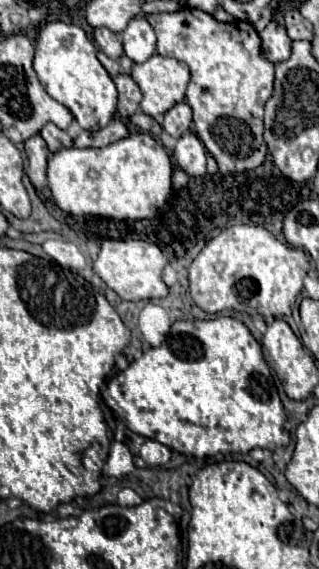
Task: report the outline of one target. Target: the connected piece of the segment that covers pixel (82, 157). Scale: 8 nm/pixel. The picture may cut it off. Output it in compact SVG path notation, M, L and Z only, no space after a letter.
M132 133L130 137L106 145L102 149L78 149L68 147L52 153L48 157L48 187L56 205L70 215L100 215L108 219L148 219L156 215L156 209L164 205L170 195L170 175L172 163L168 153L160 143L156 143L148 133Z

